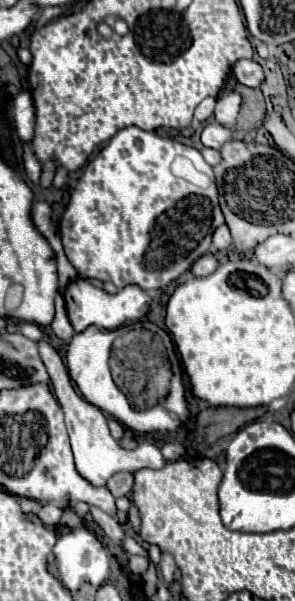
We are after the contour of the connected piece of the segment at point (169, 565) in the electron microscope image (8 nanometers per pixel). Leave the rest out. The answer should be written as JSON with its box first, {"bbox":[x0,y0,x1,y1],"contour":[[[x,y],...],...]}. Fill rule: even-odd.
{"bbox":[159,553,177,585],"contour":[[[161,553],[161,561],[159,561],[159,573],[161,573],[161,577],[165,579],[165,581],[163,581],[165,585],[169,585],[169,583],[175,579],[175,569],[177,569],[175,559],[173,559],[169,553]]]}

